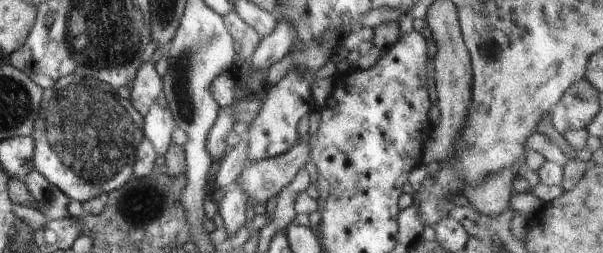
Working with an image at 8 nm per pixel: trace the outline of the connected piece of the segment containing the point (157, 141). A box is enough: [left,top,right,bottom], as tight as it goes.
[143,102,176,160]

